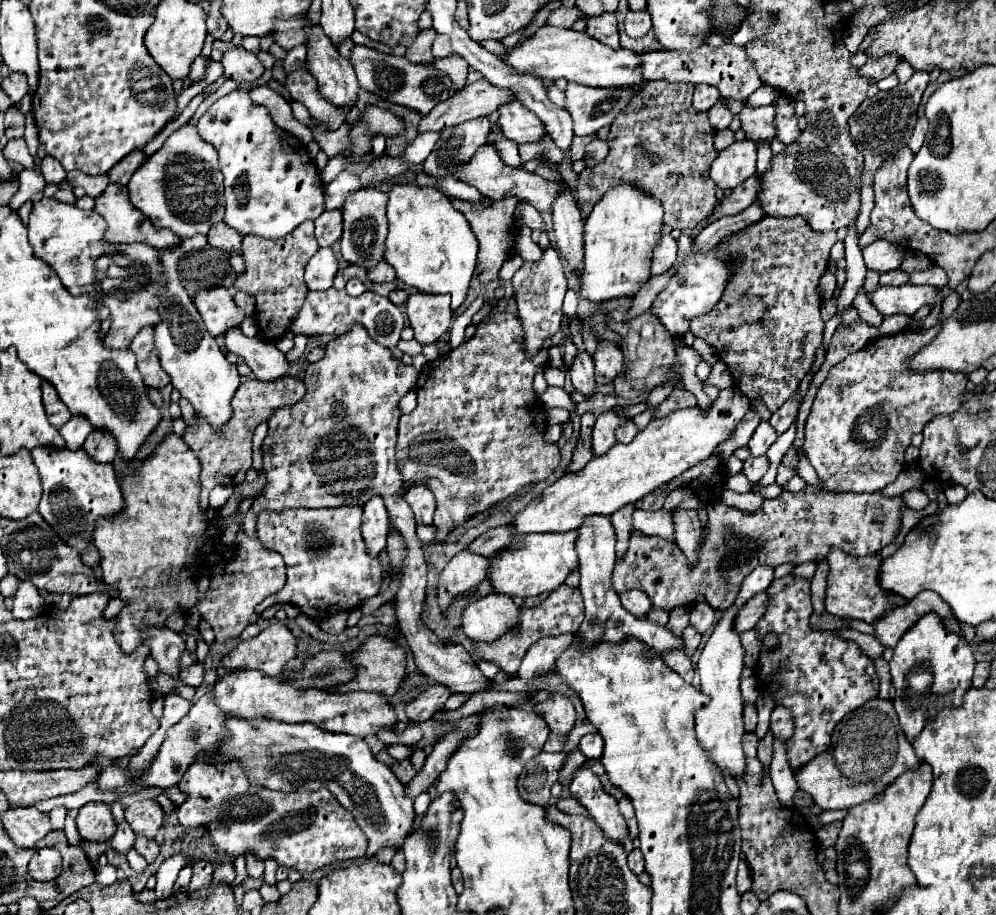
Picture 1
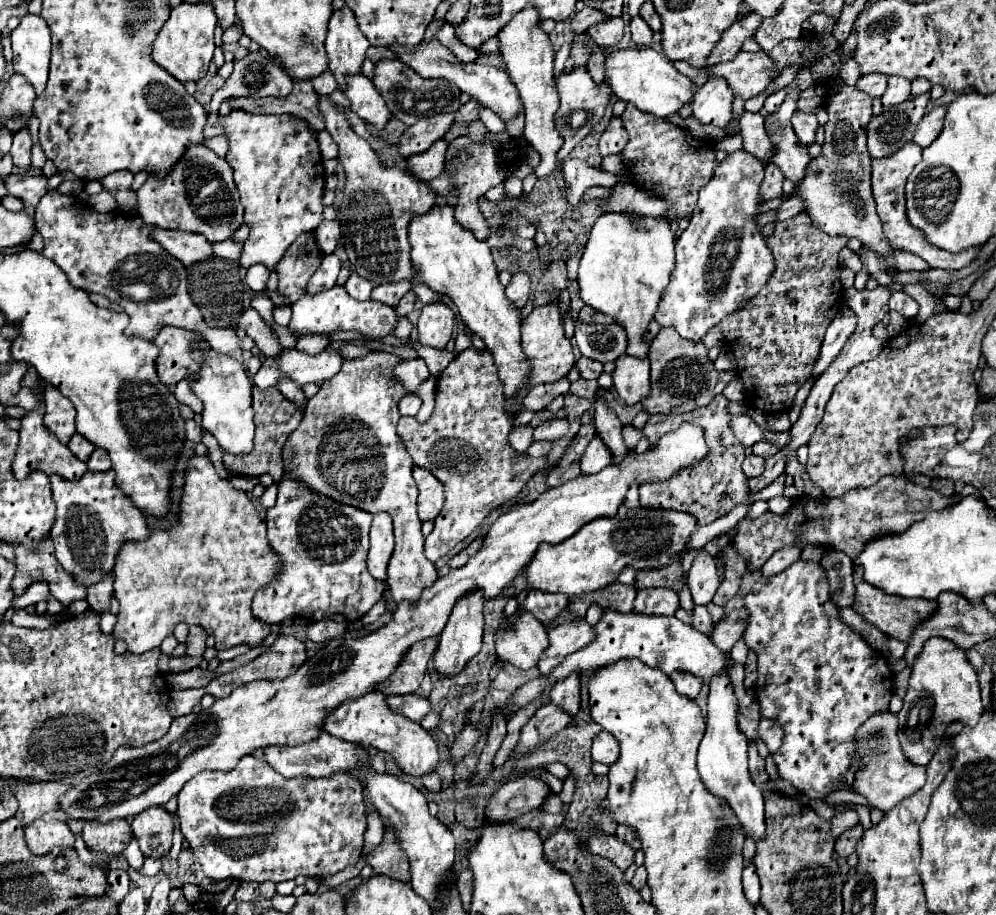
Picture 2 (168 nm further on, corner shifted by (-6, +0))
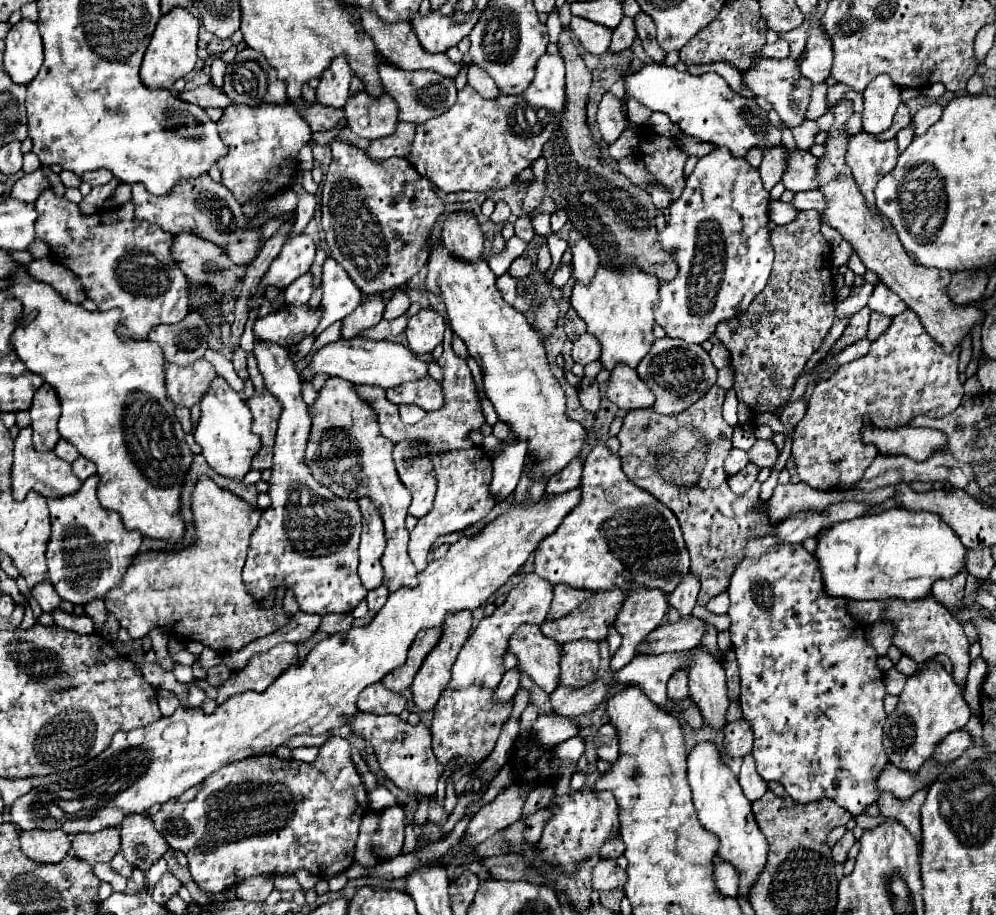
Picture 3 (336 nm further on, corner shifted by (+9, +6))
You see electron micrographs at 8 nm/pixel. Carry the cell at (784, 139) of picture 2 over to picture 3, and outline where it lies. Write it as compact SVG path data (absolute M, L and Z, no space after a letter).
M791 151L789 153L789 169L783 175L783 185L791 191L809 191L819 189L817 183L817 157L813 157L809 151Z

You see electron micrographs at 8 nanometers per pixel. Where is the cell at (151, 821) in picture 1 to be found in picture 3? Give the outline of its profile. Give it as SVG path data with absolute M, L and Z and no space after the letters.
M145 813L129 815L121 825L121 851L131 867L147 871L167 853L169 845Z

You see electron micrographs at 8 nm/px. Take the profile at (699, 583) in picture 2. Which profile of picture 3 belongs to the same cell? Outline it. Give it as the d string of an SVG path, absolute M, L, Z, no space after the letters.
M691 573L677 585L677 589L669 595L669 605L677 609L681 617L689 617L693 613L693 607L697 605L697 593L699 593L699 579L695 579Z

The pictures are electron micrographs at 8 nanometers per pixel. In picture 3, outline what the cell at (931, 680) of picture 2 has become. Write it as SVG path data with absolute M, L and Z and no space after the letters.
M927 661L919 667L921 669L907 679L907 685L901 693L901 703L895 713L887 717L883 727L883 743L889 761L897 765L897 769L911 773L921 769L921 765L933 755L937 743L941 743L945 735L963 729L971 717L971 711L963 699L963 691L939 663Z

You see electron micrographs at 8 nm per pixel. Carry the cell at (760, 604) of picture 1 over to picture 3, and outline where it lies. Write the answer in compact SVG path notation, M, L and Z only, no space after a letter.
M685 617L679 619L675 623L663 621L657 629L653 629L653 633L649 633L639 645L635 653L641 655L661 655L671 653L671 651L687 651L693 649L701 643L705 631L705 621L697 619L697 617Z

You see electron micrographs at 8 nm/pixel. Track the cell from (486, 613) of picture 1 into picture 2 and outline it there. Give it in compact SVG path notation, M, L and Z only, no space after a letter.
M520 611L510 619L500 619L500 627L494 639L498 659L508 661L518 669L536 667L538 657L548 647L546 627L536 621L536 617L532 617L528 611Z

